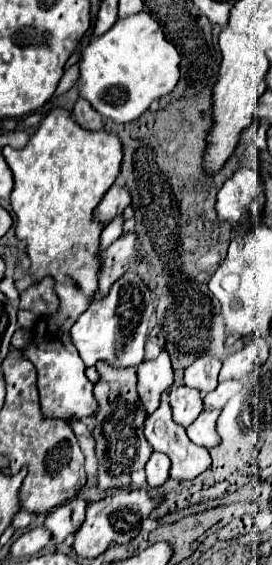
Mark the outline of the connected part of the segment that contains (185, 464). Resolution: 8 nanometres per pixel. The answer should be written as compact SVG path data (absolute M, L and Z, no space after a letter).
M167 396L161 398L161 406L145 420L143 430L145 430L145 438L149 440L149 444L153 446L153 450L163 452L163 454L167 454L171 458L171 478L175 478L175 480L191 480L191 478L199 476L201 472L205 472L211 466L209 450L203 448L203 446L193 444L187 438L185 428L181 428L179 424L175 424L171 420L171 408L169 408Z

